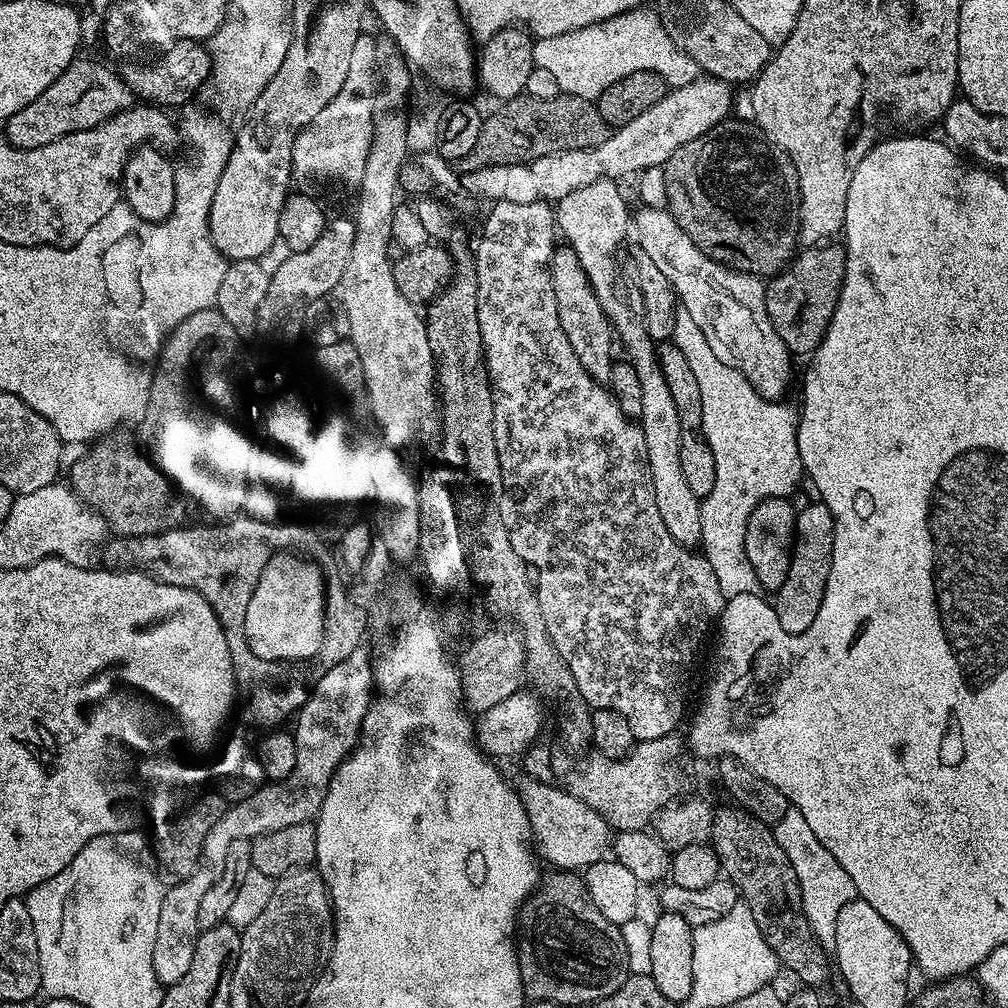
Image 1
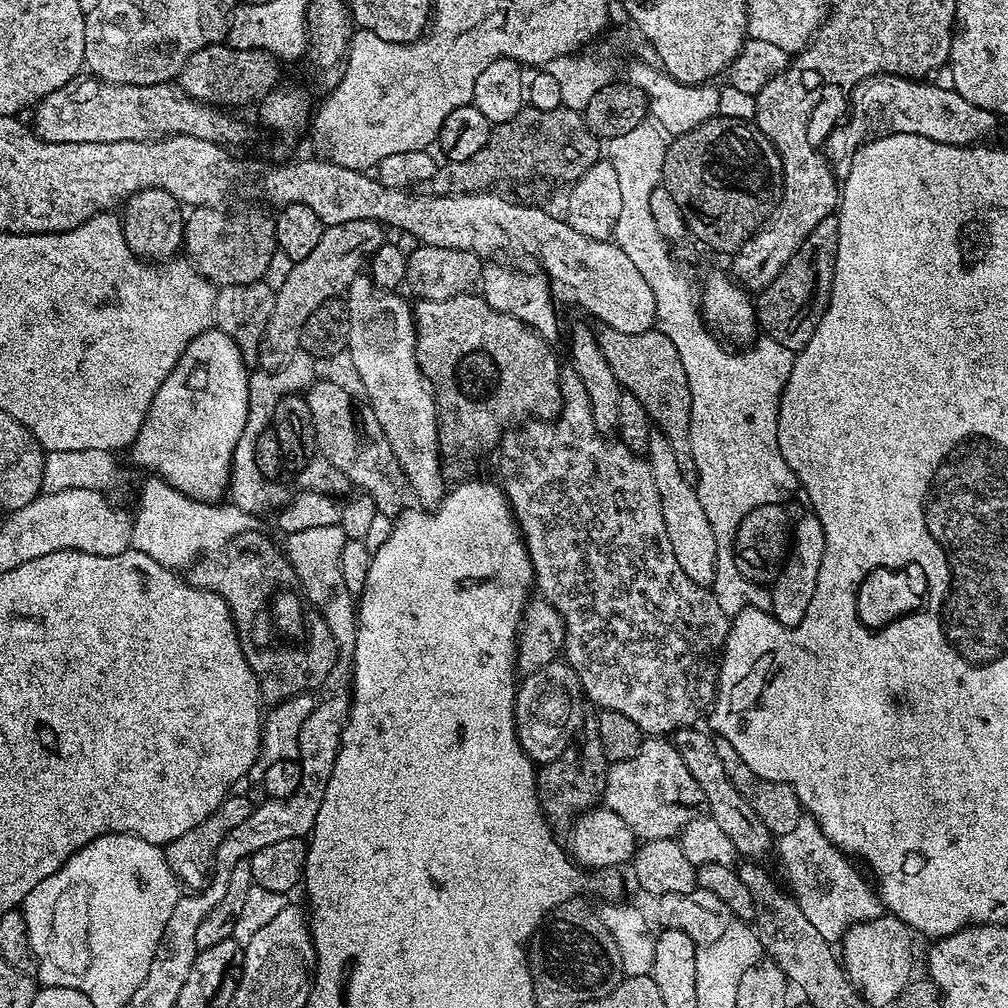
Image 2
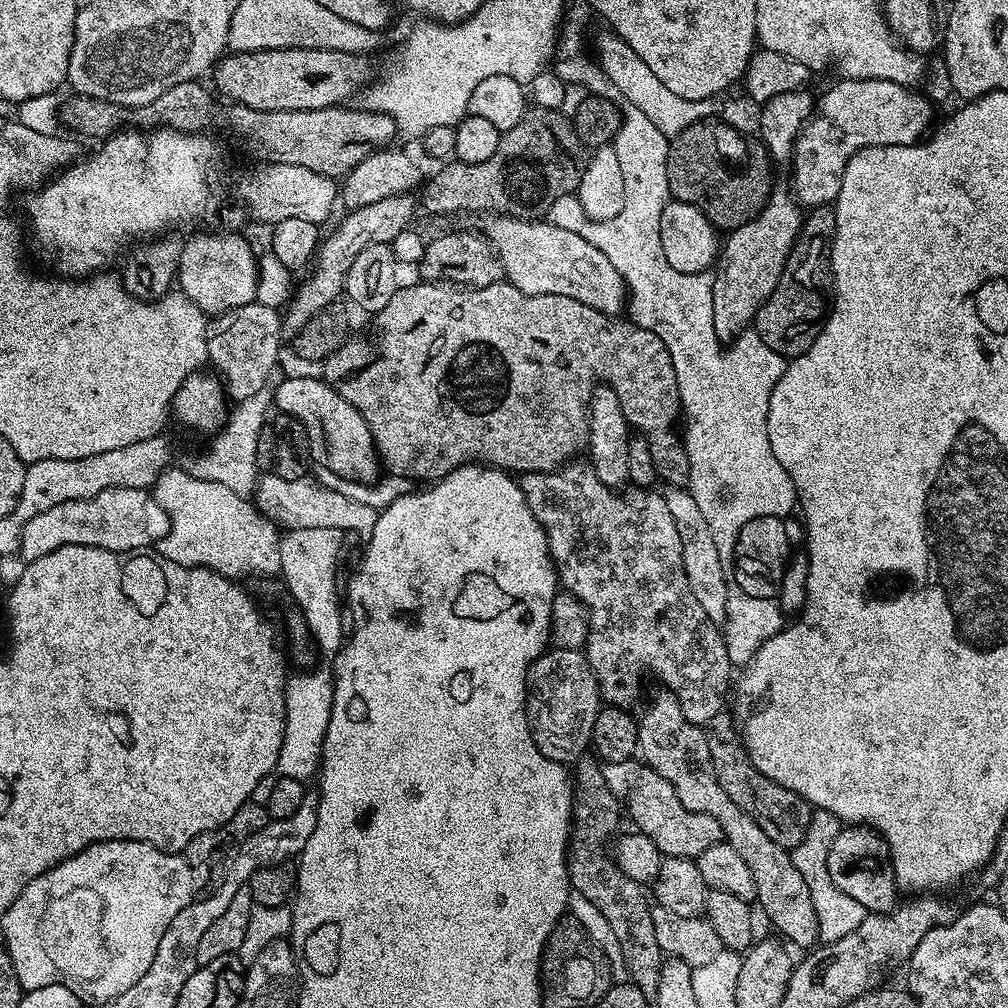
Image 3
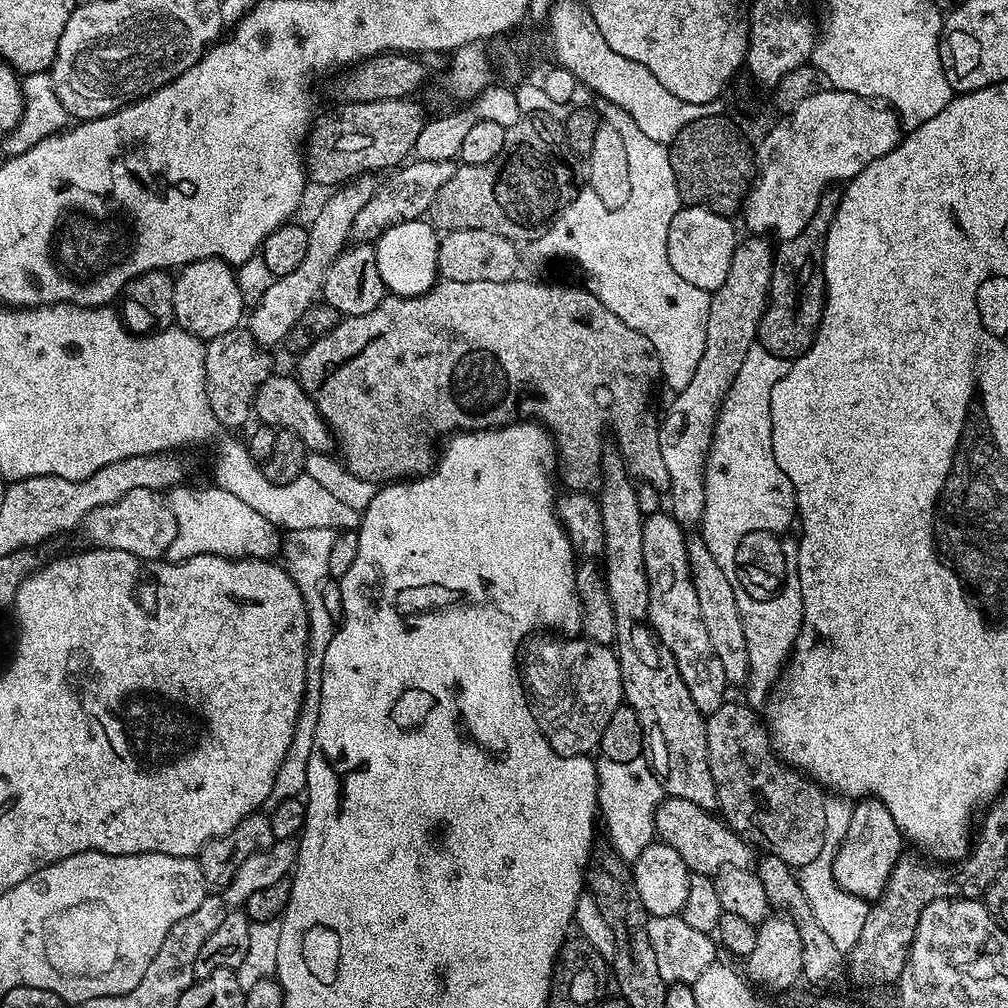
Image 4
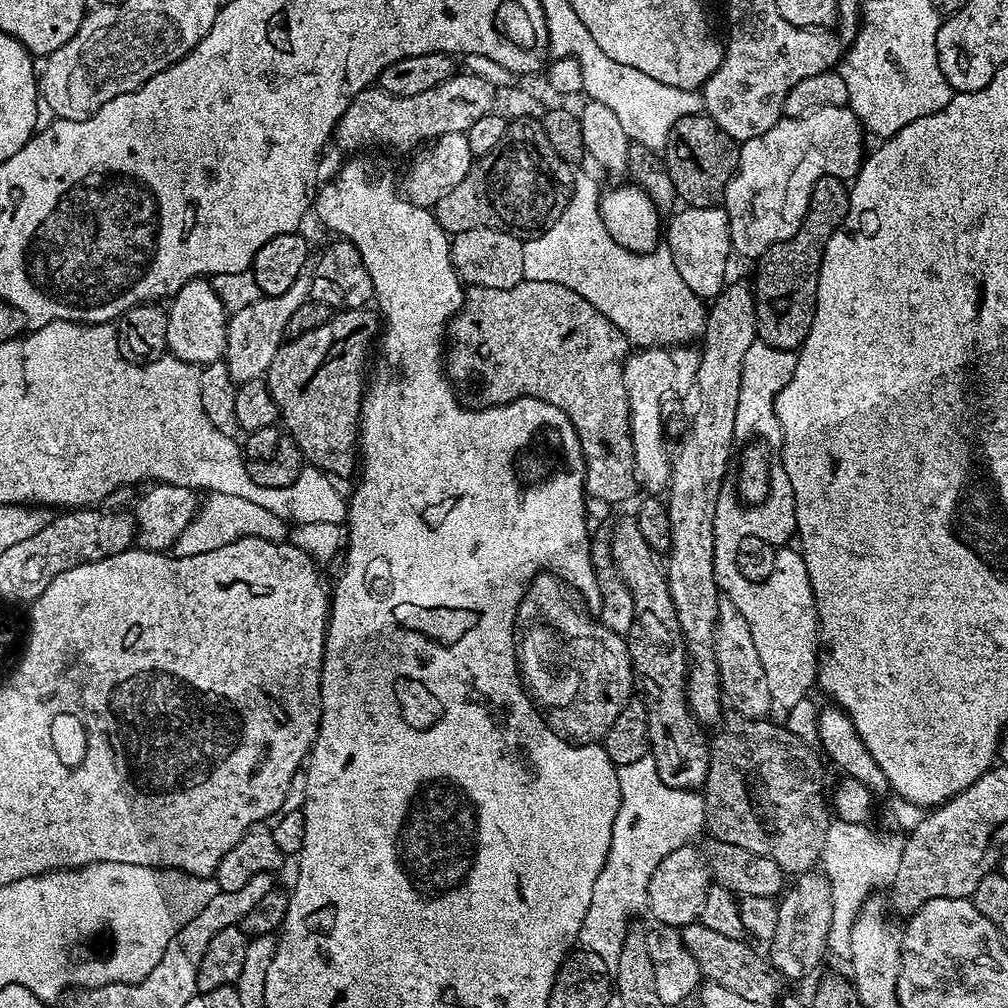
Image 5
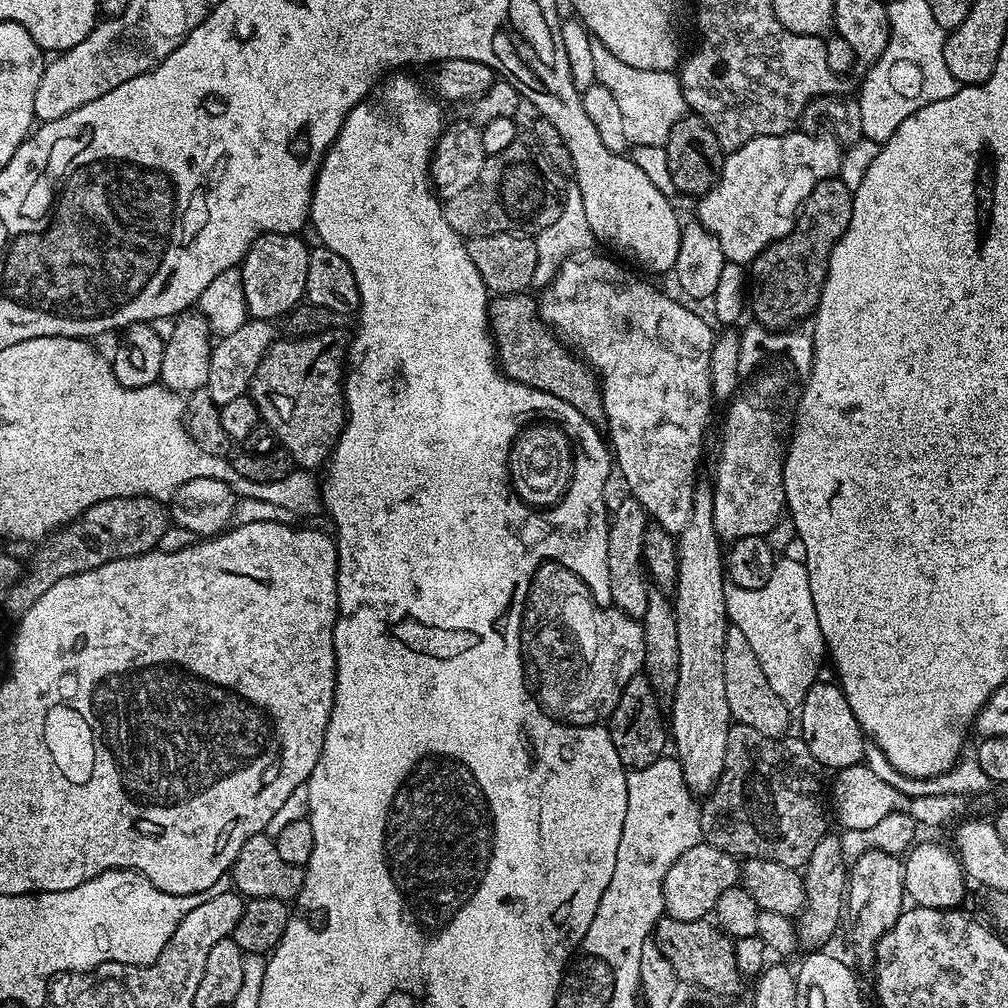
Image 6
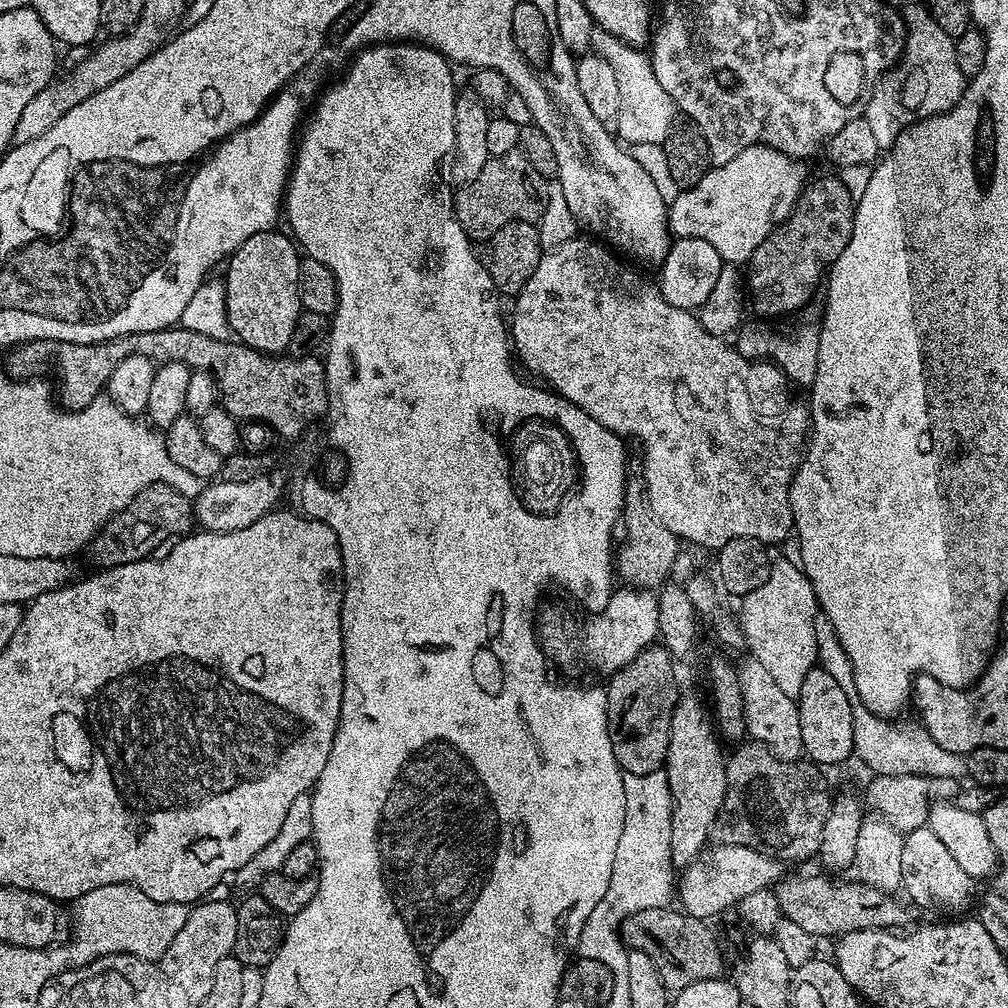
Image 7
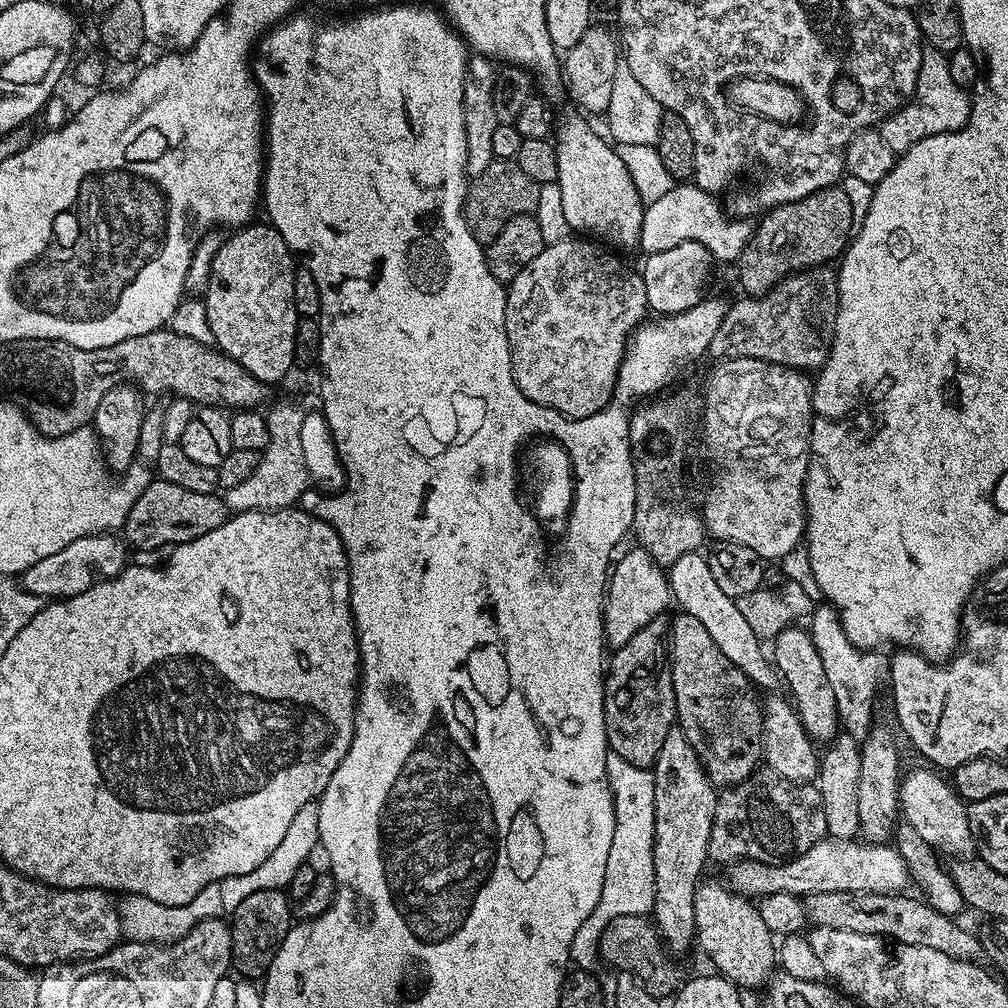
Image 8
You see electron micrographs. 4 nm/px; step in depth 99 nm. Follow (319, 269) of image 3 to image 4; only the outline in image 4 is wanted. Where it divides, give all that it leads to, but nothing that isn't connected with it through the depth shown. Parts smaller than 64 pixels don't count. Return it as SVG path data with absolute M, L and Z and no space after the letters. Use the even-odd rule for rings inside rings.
M413 159L395 169L385 184L381 183L375 194L358 210L352 223L351 235L360 242L372 242L390 226L427 217L428 207L434 202L434 194L452 177L453 161L420 161Z

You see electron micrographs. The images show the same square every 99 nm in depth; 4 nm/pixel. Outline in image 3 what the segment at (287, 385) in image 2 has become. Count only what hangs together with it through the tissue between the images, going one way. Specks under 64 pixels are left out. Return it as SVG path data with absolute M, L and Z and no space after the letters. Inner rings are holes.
M265 386L258 390L250 398L239 401L229 411L223 428L211 437L205 452L200 452L189 464L186 464L187 472L194 478L206 482L221 483L235 494L251 497L256 490L258 469L256 467L256 455L258 454L258 438L266 431L264 424L268 420L268 411L274 408L274 392L271 387Z

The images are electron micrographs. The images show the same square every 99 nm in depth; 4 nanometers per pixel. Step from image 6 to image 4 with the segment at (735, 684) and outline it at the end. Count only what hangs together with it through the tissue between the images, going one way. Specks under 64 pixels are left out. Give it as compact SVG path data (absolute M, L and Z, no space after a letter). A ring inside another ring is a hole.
M702 538L688 540L688 567L692 572L694 590L698 594L698 610L702 610L702 622L706 622L706 634L710 638L710 646L722 662L722 670L726 672L729 685L743 685L748 679L748 651L746 650L746 630L742 630L742 618L738 610L738 598L734 598L737 585L714 562L714 554L706 550L706 542Z

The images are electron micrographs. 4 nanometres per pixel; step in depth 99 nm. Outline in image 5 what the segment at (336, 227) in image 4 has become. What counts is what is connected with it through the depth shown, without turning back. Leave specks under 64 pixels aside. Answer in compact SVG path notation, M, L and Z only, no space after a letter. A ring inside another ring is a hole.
M302 274L296 279L294 286L286 290L286 294L261 295L260 299L250 302L250 306L245 306L242 310L229 315L228 337L222 359L230 370L230 378L233 381L241 384L261 379L267 373L270 362L274 362L274 354L278 354L281 344L286 339L284 335L286 322L290 322L294 310L298 310L298 306L305 304L311 294L311 275Z

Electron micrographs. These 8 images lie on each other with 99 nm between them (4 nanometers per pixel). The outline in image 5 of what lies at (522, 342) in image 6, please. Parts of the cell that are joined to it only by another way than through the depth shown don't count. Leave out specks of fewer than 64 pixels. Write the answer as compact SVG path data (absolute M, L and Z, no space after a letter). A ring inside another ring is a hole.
M524 279L506 290L469 287L464 306L448 322L446 329L446 375L466 408L494 408L523 396L550 402L570 418L584 455L584 491L604 504L616 504L638 489L632 427L628 409L628 387L624 385L624 365L630 345L622 330L606 318L582 294L558 282Z

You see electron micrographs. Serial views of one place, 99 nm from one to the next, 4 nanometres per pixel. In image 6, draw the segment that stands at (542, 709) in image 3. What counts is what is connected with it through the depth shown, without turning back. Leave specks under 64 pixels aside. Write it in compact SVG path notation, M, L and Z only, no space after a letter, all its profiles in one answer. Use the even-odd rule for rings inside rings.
M540 570L533 575L532 580L528 583L528 597L524 599L524 612L520 615L520 655L524 657L524 671L531 687L534 689L534 695L540 701L541 708L565 724L598 724L607 721L612 715L614 706L618 706L618 698L622 690L635 677L641 675L644 667L644 625L639 619L627 616L621 608L615 606L605 606L596 603L591 596L581 594L581 596L564 596L556 592L556 576L552 572Z

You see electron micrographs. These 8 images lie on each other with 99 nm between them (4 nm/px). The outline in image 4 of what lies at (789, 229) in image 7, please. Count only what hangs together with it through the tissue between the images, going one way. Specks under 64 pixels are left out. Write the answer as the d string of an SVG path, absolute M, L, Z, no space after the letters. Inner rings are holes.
M839 187L825 188L818 198L814 218L810 218L810 222L806 222L806 226L802 226L802 230L799 234L794 234L794 238L779 241L772 257L768 305L764 307L756 335L762 347L789 362L803 354L814 342L824 313L824 247L841 195Z

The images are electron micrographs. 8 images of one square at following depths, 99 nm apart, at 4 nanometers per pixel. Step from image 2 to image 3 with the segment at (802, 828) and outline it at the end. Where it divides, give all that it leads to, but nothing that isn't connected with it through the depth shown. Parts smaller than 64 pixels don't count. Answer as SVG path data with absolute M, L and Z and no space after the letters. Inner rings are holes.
M815 809L812 813L810 826L798 842L796 848L791 849L794 866L798 866L798 874L806 878L806 886L810 886L810 898L814 902L814 910L818 914L818 926L820 927L820 940L831 942L838 938L846 938L850 930L858 930L858 926L864 920L866 911L849 894L844 894L831 880L828 873L827 859L830 858L830 850L835 839L842 829L842 821L830 810Z

